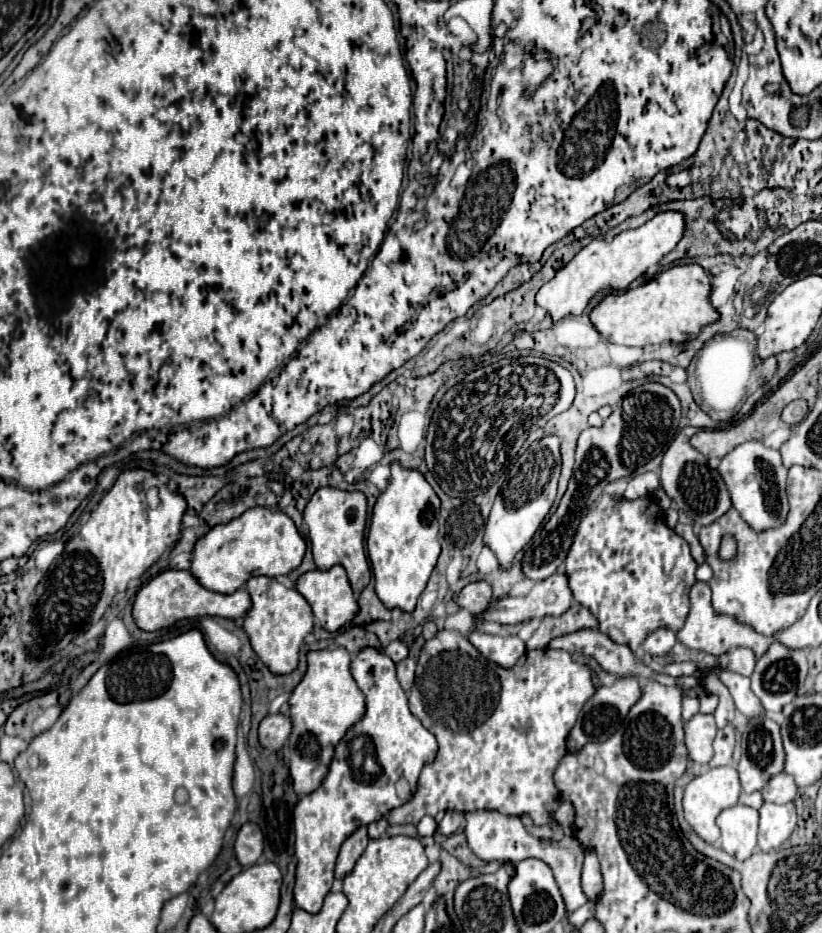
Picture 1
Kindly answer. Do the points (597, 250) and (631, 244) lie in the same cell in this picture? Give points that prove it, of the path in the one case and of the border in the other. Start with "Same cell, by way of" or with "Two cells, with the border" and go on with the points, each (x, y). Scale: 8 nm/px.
Same cell, by way of (616, 256)

